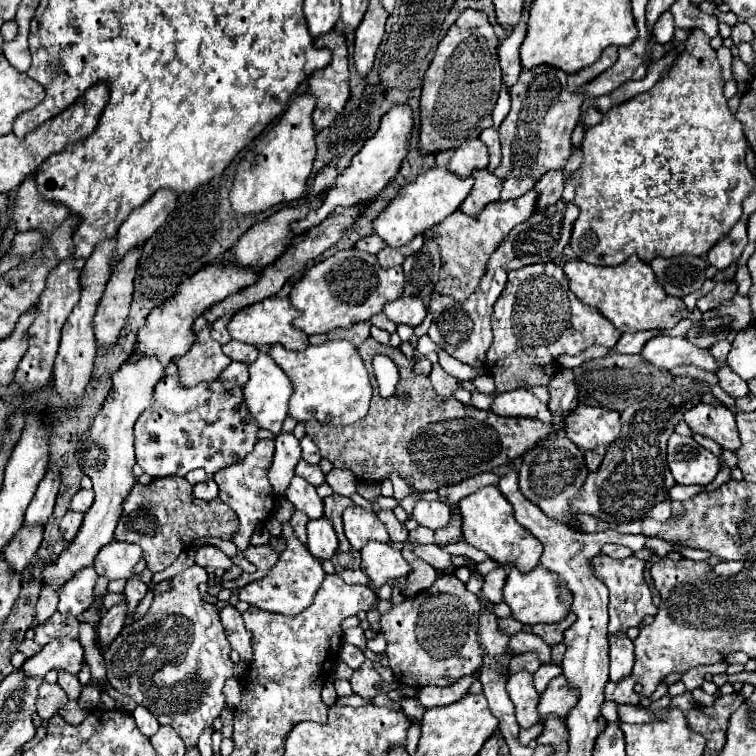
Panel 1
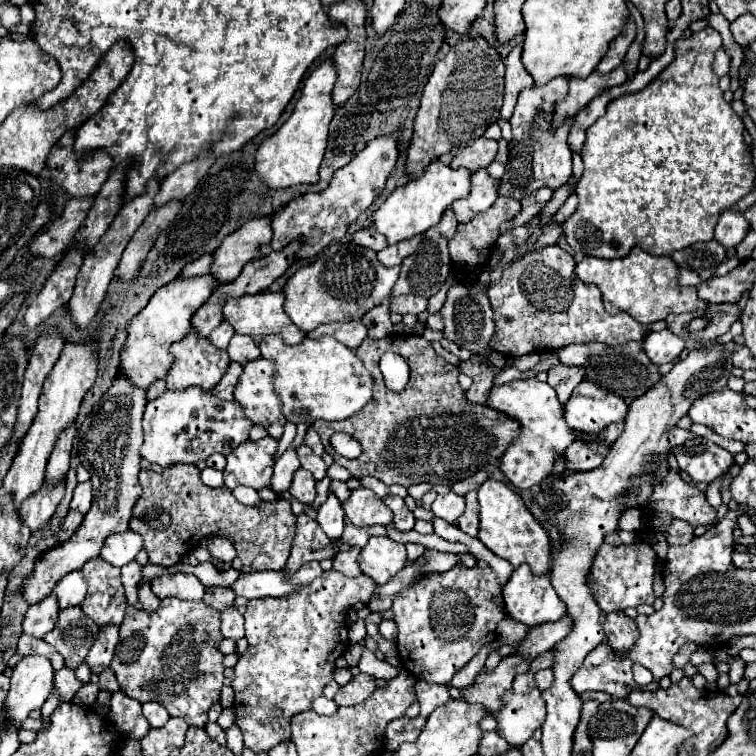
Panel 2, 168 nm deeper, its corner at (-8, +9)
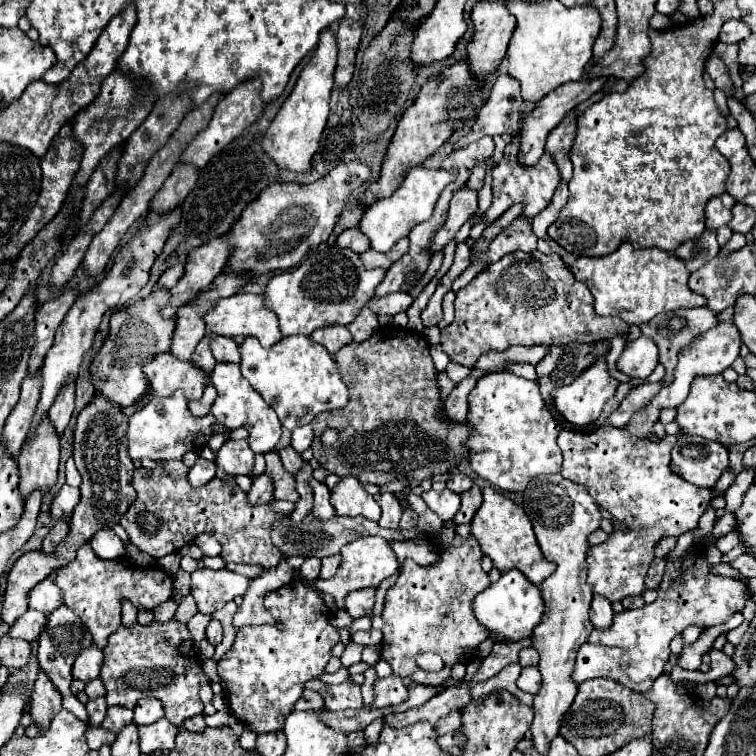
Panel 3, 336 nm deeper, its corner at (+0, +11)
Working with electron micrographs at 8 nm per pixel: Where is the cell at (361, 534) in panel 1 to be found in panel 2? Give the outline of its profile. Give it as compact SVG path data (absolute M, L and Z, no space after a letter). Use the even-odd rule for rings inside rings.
M365 487L351 491L351 497L343 501L343 509L345 509L347 521L351 521L357 527L393 523L391 509L371 489L365 489Z

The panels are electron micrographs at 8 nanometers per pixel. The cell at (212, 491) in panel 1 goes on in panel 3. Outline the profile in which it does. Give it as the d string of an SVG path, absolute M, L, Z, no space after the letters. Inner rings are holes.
M197 459L197 463L189 469L189 483L193 487L201 487L205 483L209 483L215 477L215 461L207 461L207 459Z

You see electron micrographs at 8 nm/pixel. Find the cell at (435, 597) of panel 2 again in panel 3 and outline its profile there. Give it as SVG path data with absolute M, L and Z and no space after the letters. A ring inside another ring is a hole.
M455 537L453 545L441 551L433 565L421 567L411 559L401 565L401 575L387 591L381 615L385 621L381 657L391 663L393 673L411 677L421 685L443 685L449 679L449 669L459 661L465 663L477 651L479 643L489 637L487 627L481 625L473 613L475 595L491 583L489 575L481 569L481 557L483 553L475 537ZM425 651L443 655L445 669L431 673L417 667L415 657Z

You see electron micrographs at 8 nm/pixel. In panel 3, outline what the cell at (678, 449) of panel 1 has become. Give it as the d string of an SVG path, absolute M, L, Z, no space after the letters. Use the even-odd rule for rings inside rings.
M681 435L671 451L671 469L697 487L713 487L727 465L727 449L721 443L703 437Z

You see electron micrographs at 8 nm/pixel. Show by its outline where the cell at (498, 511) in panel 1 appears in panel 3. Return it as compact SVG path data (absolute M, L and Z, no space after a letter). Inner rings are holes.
M483 487L481 491L483 491L483 503L471 521L471 535L479 541L481 551L487 557L491 557L493 565L501 573L507 573L509 569L519 569L531 583L539 585L545 577L549 577L555 571L555 565L551 565L543 557L529 517L519 505L515 505L509 497L495 491L493 487Z

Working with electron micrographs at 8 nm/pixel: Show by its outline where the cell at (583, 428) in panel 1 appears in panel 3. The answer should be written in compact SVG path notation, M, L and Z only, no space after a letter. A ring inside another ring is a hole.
M605 359L595 361L571 385L559 387L553 393L557 411L573 425L585 427L597 421L609 397L613 397L619 381L607 373Z

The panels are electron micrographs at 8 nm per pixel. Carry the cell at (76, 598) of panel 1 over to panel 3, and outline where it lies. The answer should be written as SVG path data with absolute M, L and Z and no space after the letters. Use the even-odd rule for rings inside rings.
M51 579L41 581L31 591L31 597L29 597L29 607L31 609L37 609L37 611L43 611L43 613L49 615L53 609L57 609L61 605L63 605L63 591Z

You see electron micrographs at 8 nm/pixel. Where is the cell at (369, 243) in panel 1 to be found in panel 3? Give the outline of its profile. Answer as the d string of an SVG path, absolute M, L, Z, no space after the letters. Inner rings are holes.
M355 227L355 229L345 229L345 231L337 237L337 245L339 245L339 247L349 247L349 249L353 249L355 253L363 253L363 251L371 249L369 239L367 239L363 233L359 233L357 227Z

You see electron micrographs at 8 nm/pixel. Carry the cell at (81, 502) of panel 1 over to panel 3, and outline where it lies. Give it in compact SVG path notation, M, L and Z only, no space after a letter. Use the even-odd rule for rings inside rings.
M63 485L63 489L55 495L53 499L53 505L51 505L51 515L57 517L57 519L69 519L73 509L77 507L81 499L81 493L77 487L71 487L71 485Z

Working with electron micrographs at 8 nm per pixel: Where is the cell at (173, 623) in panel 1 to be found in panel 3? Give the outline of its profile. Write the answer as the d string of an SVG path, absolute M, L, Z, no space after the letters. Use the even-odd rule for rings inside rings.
M155 619L149 625L121 625L115 635L109 637L109 643L103 651L105 661L101 665L99 677L107 689L107 705L123 705L133 709L139 699L155 697L163 703L165 717L177 727L181 727L185 719L203 713L199 689L211 681L205 675L199 657L195 655L193 641L185 623L177 619L159 623Z

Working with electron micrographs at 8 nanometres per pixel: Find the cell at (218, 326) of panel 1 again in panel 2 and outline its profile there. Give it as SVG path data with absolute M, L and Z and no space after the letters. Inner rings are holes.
M223 321L211 335L209 335L209 341L215 345L215 347L219 347L219 349L225 349L227 345L229 345L229 339L233 337L233 329L231 329L231 325L227 323L227 321Z

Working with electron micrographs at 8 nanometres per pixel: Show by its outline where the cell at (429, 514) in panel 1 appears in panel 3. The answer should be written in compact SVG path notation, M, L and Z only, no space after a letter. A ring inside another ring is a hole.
M431 489L431 491L425 491L421 497L427 503L427 507L433 509L443 521L453 519L455 513L459 511L459 495L449 489L443 489L441 493Z

